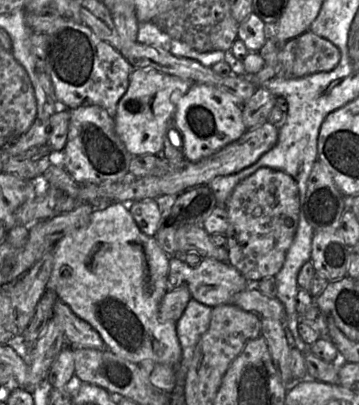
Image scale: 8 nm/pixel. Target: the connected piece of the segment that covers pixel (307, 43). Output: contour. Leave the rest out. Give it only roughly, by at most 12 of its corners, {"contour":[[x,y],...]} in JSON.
{"contour":[[310,31],[289,39],[275,77],[334,69],[339,49]]}

